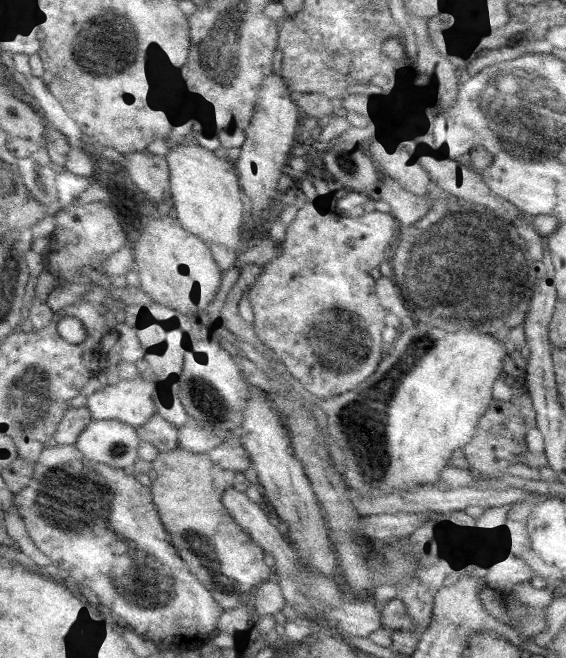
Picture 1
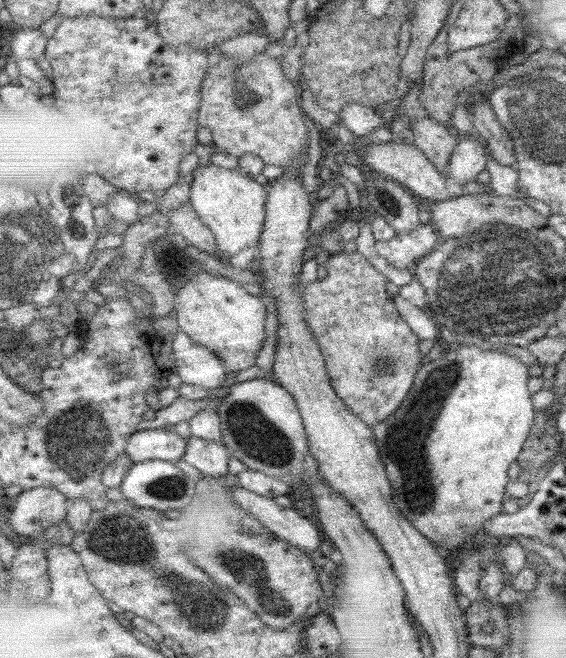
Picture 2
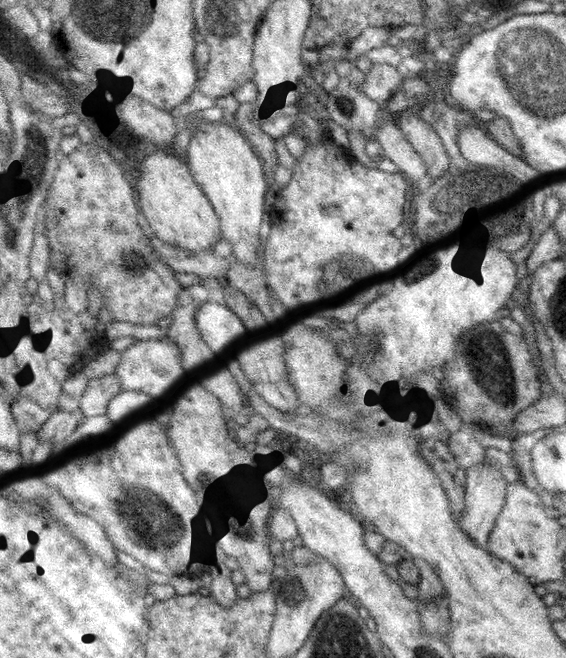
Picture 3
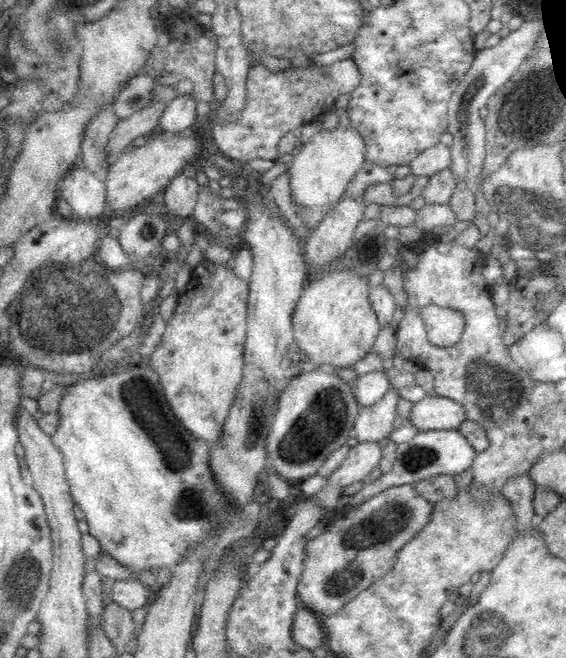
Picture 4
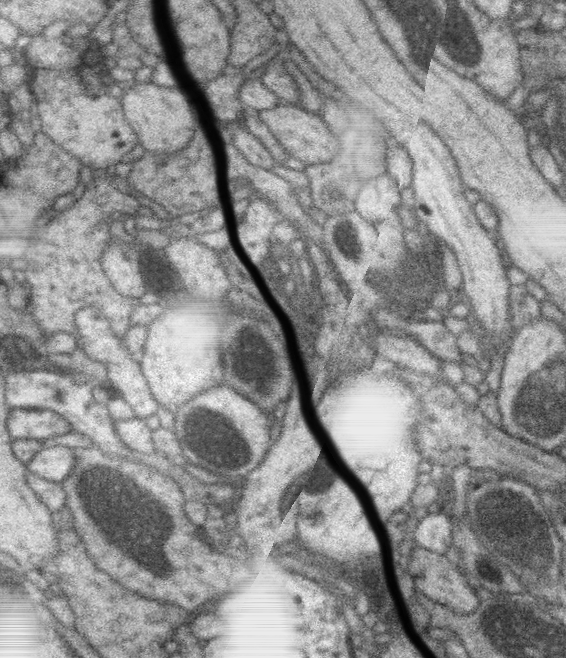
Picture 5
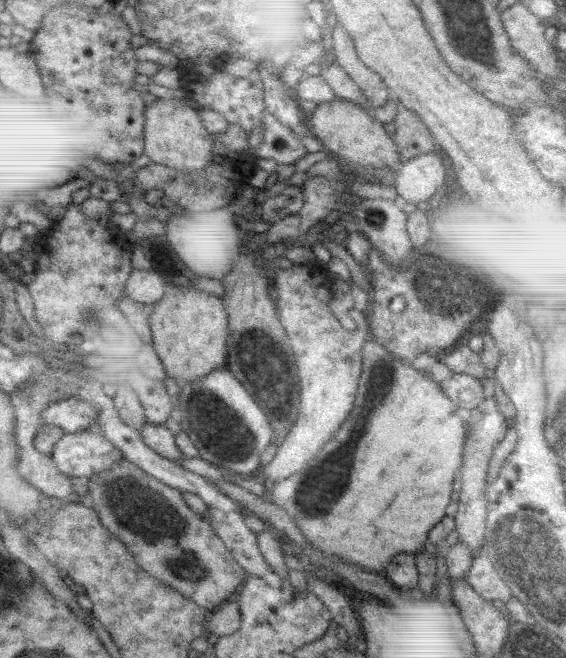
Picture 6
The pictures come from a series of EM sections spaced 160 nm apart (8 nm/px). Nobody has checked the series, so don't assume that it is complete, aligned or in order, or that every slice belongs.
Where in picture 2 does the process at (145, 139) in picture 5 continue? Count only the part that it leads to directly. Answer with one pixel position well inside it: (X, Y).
(233, 205)

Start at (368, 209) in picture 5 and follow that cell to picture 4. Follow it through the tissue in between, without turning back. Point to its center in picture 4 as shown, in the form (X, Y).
(84, 191)

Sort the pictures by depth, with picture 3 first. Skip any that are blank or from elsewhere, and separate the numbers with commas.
3, 1, 2, 4, 6, 5

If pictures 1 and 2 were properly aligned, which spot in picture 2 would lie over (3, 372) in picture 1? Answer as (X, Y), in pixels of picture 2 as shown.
(49, 418)

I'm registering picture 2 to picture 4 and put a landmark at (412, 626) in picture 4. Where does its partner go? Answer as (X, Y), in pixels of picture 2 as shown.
(198, 654)

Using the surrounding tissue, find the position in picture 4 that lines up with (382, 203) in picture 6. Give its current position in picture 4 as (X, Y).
(134, 227)

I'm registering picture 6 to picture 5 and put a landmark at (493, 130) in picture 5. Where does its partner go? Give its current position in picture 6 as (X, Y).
(517, 155)

